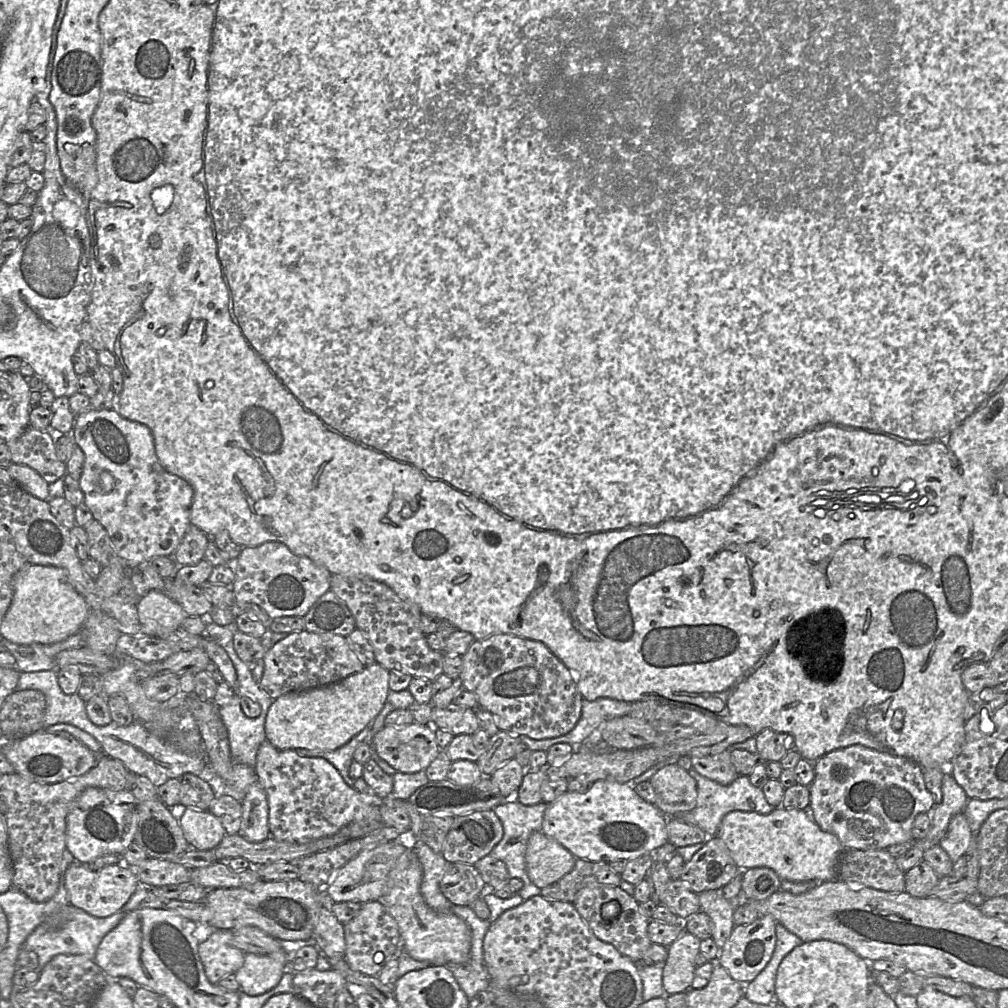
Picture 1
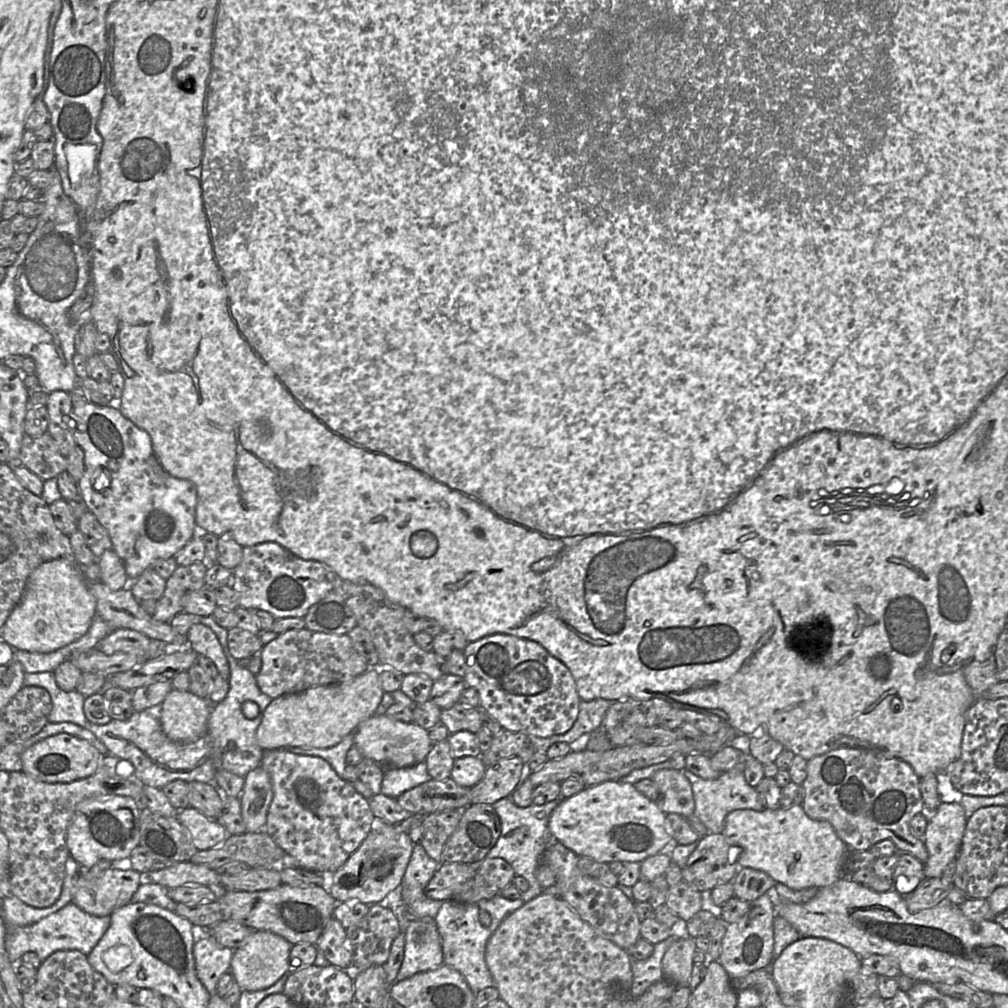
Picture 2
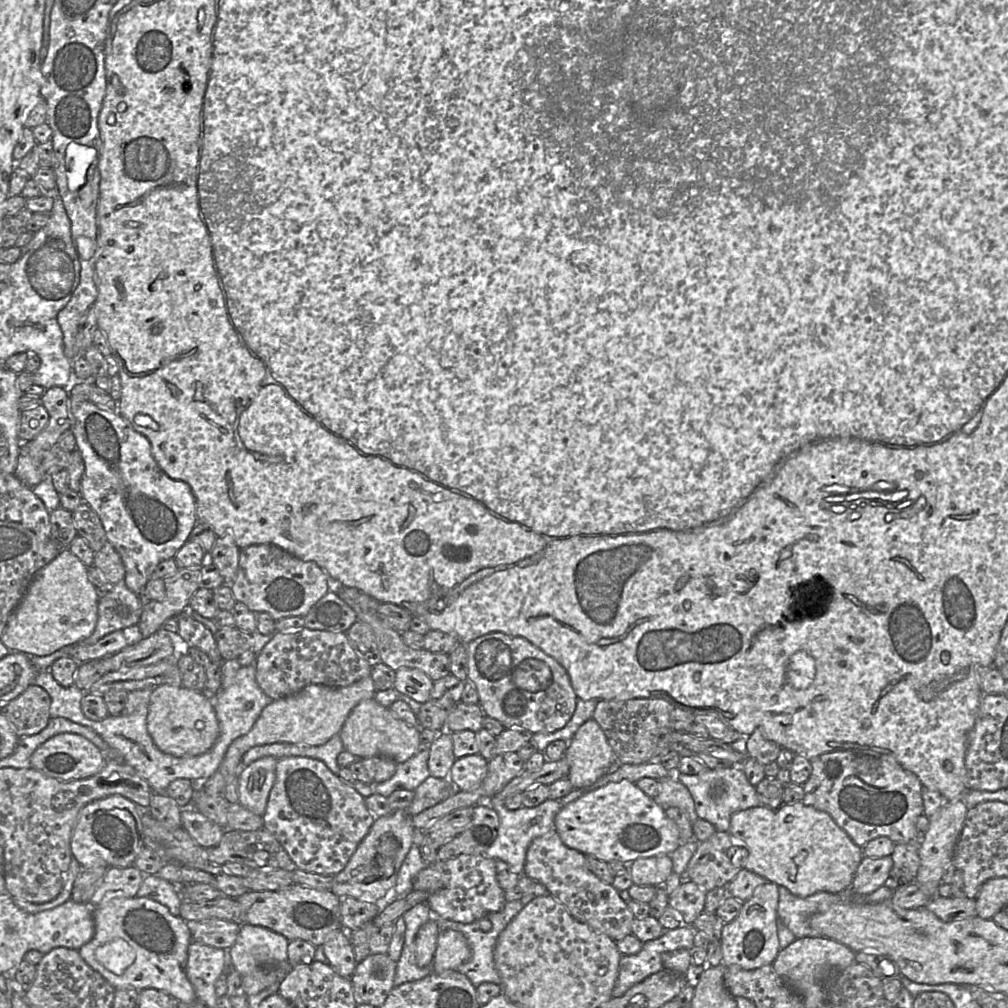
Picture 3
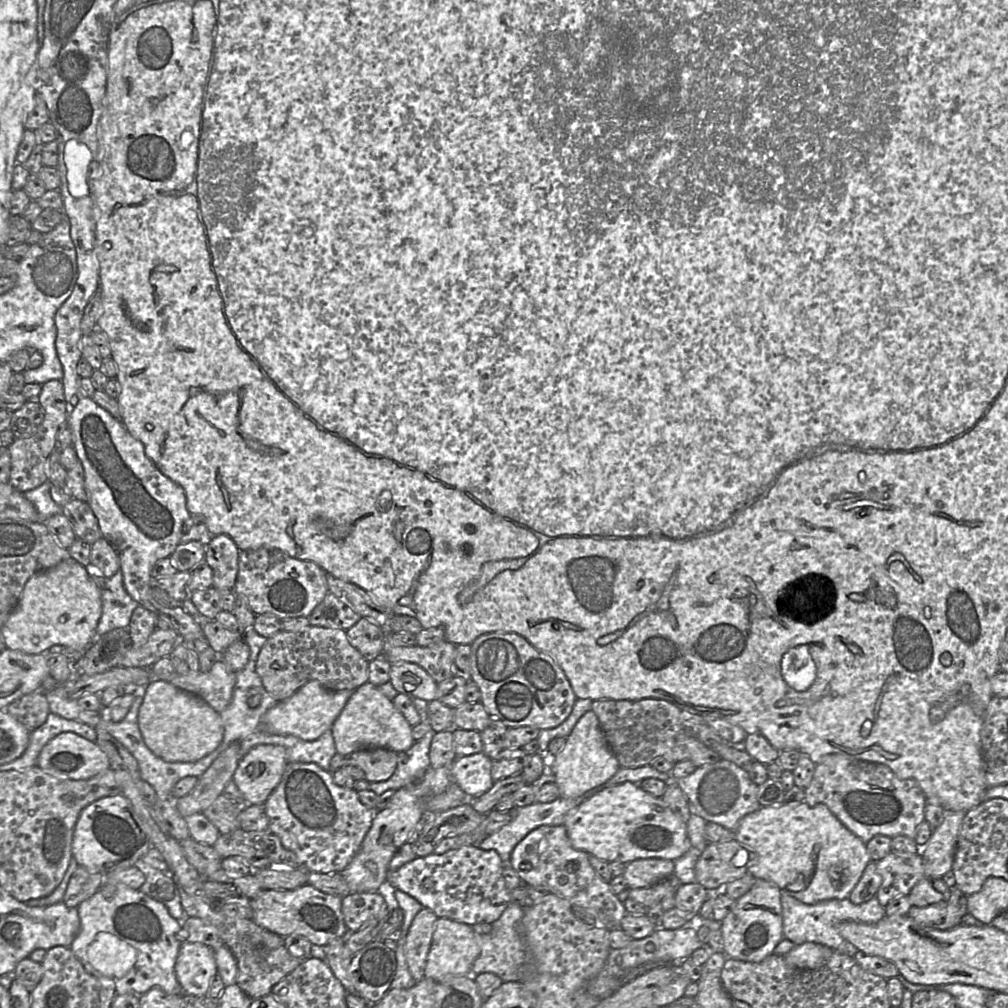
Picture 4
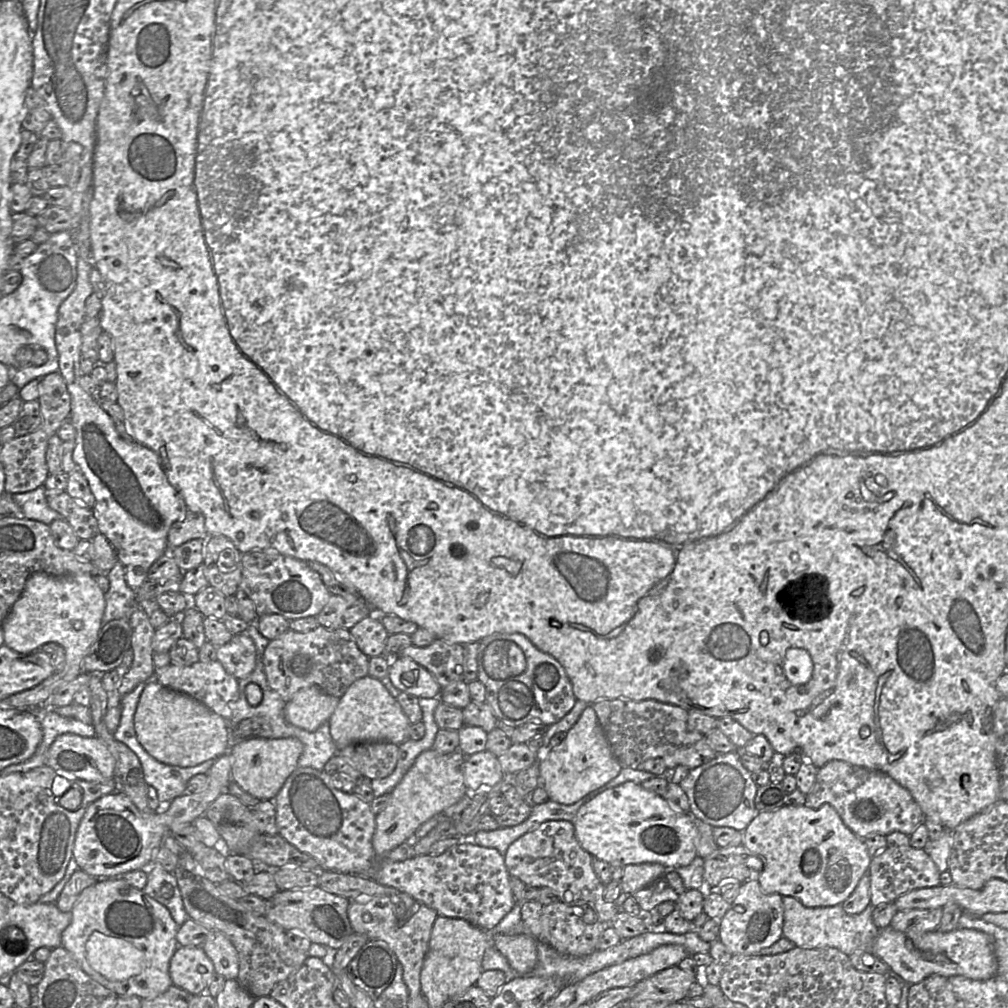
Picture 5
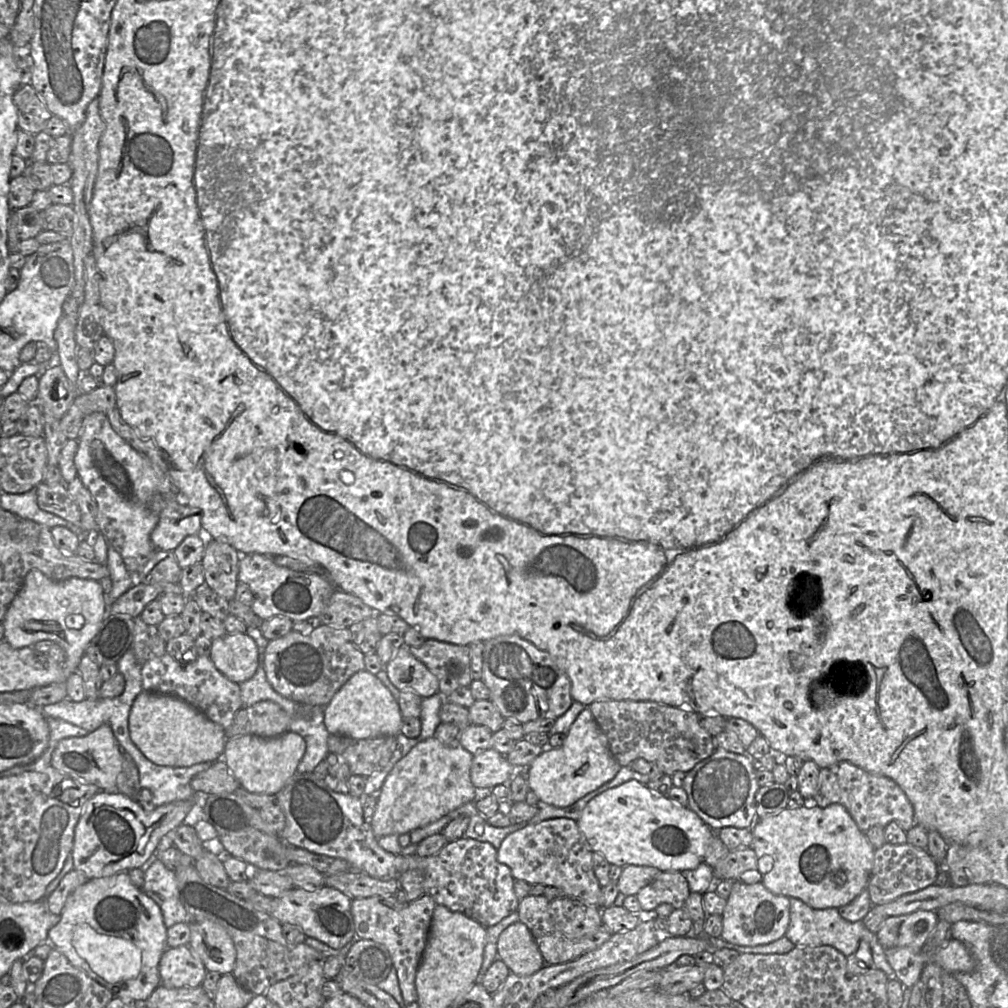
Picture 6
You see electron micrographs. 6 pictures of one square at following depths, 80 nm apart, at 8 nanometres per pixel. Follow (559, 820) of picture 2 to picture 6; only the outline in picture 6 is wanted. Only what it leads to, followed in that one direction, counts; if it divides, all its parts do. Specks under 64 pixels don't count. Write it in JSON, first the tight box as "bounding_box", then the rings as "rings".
{"bounding_box":[577,779,715,872],"rings":[[[634,779],[610,788],[591,799],[577,823],[593,852],[601,853],[610,864],[620,867],[652,866],[662,872],[695,869],[701,862],[704,862],[706,848],[715,834],[715,831],[688,806],[682,807],[666,795],[655,794],[647,785]]]}

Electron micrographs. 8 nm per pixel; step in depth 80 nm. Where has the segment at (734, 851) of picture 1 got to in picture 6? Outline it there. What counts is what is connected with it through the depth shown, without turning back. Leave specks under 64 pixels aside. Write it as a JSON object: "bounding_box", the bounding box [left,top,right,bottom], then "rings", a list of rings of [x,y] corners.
{"bounding_box":[750,803,875,909],"rings":[[[806,803],[805,805],[797,808],[785,808],[776,814],[759,818],[755,821],[752,828],[752,843],[750,848],[754,850],[757,858],[762,857],[763,855],[771,857],[773,864],[772,868],[762,875],[762,884],[772,893],[776,895],[783,895],[788,898],[798,898],[803,901],[808,906],[814,909],[824,909],[824,908],[840,908],[851,902],[855,897],[857,897],[863,890],[868,886],[870,874],[873,868],[874,862],[874,853],[875,849],[869,843],[864,832],[859,830],[856,823],[848,813],[845,807],[841,804],[830,804],[826,807],[819,807],[812,803]]]}

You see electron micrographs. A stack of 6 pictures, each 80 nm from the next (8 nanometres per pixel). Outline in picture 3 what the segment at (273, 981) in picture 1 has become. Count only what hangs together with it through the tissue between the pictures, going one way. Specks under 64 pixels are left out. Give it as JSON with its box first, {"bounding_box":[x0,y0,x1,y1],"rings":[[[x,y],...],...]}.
{"bounding_box":[228,924,288,976],"rings":[[[242,924],[235,943],[228,950],[228,967],[244,976],[258,967],[285,962],[288,944],[286,937],[268,928]]]}

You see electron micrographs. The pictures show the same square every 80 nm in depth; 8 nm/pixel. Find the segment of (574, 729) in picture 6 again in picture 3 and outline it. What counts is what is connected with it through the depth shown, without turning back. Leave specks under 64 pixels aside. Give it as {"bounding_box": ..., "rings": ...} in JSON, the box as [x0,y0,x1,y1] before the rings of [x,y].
{"bounding_box":[563,718,621,789],"rings":[[[593,718],[578,728],[568,742],[563,757],[569,764],[567,779],[574,789],[588,787],[621,766],[604,732]]]}

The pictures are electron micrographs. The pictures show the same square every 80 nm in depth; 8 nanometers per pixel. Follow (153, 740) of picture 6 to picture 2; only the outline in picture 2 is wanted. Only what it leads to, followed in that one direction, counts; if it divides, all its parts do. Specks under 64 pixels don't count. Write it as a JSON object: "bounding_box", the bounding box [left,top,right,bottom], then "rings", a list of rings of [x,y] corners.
{"bounding_box":[160,690,211,743],"rings":[[[171,690],[160,704],[164,734],[174,742],[191,743],[208,729],[211,704],[190,691]]]}

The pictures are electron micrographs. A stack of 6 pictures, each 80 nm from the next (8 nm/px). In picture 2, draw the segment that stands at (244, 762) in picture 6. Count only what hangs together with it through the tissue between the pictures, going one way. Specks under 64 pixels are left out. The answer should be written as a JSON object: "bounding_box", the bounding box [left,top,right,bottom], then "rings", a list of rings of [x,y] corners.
{"bounding_box":[239,766,272,832],"rings":[[[261,766],[244,777],[239,801],[246,832],[259,832],[264,829],[272,797],[271,779]]]}

